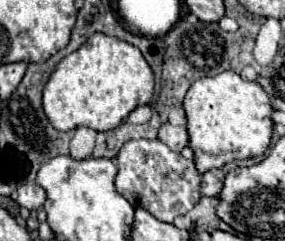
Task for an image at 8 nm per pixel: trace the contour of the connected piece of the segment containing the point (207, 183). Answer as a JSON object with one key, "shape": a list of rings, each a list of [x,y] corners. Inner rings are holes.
{"shape":[[[205,172],[201,176],[201,194],[203,196],[219,196],[219,190],[223,188],[223,180],[217,172]]]}

